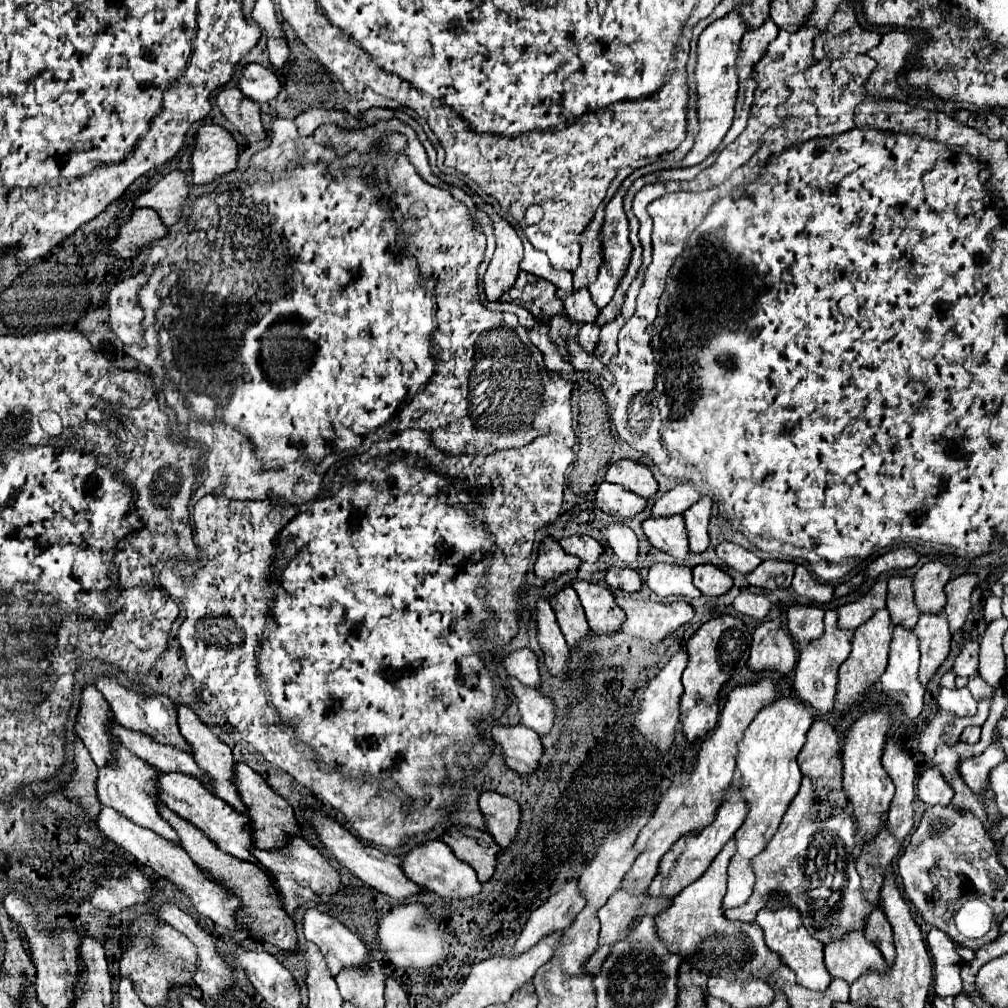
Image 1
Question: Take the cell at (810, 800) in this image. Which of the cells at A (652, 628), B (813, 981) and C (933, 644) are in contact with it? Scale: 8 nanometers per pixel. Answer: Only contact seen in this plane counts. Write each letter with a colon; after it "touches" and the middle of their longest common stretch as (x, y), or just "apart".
A: apart
B: touches (799, 913)
C: apart

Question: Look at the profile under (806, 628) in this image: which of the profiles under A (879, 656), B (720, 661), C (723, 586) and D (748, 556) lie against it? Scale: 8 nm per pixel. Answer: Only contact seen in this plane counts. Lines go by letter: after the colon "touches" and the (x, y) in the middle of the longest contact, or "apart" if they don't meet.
A: apart
B: apart
C: apart
D: apart

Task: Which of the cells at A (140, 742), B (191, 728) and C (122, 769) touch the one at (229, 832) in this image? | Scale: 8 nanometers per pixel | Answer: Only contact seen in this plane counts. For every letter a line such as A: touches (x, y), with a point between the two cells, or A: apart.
A: touches (179, 772)
B: touches (221, 799)
C: touches (156, 783)

